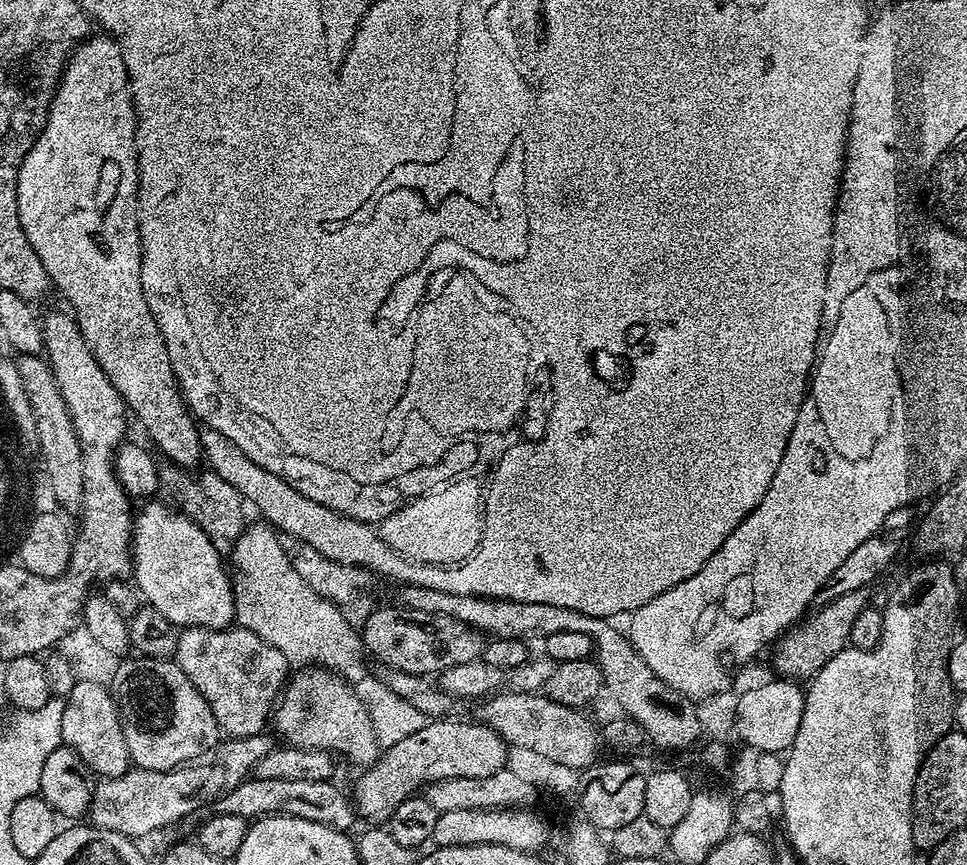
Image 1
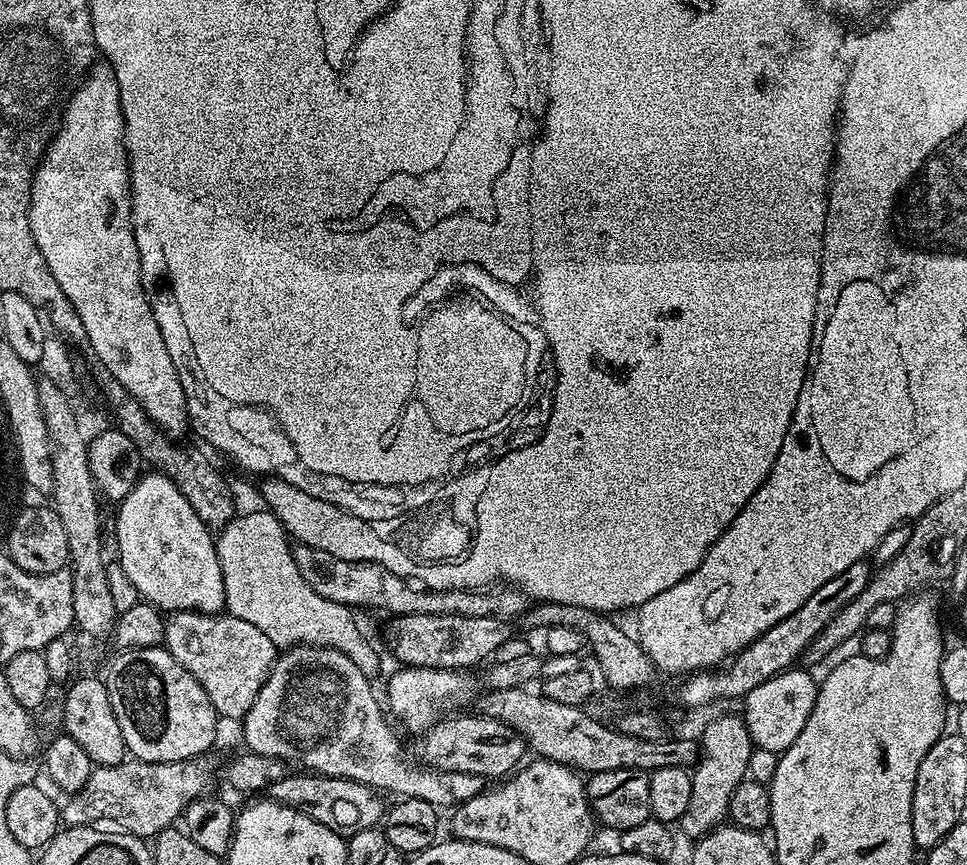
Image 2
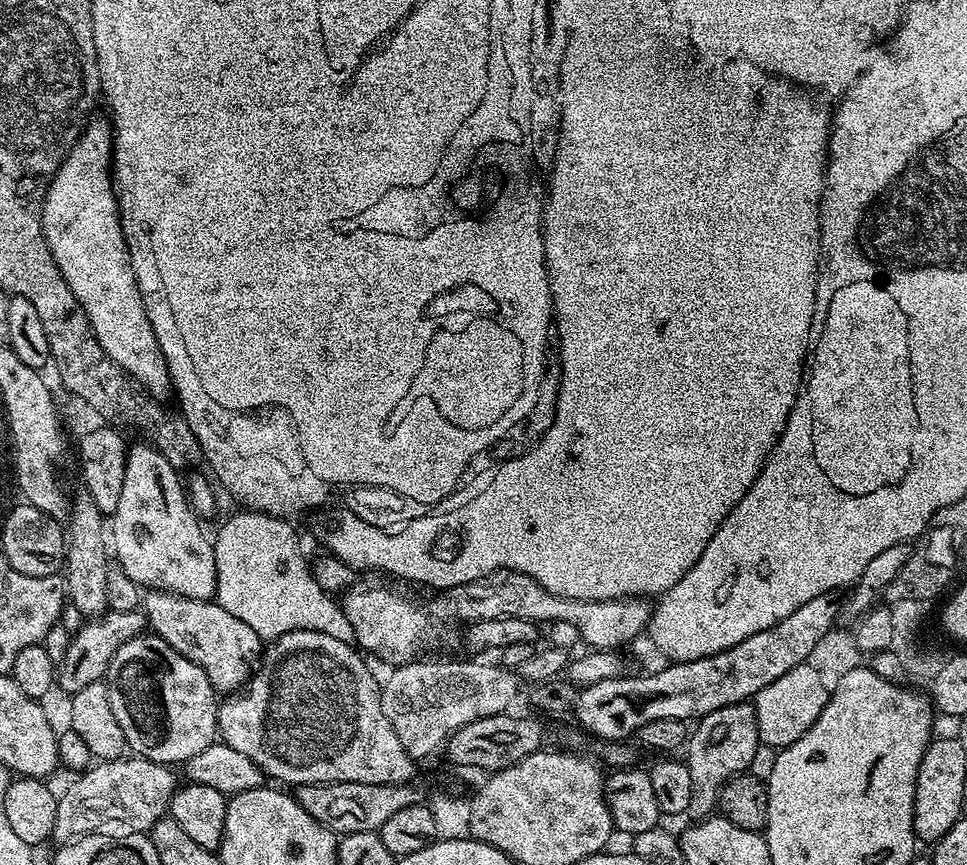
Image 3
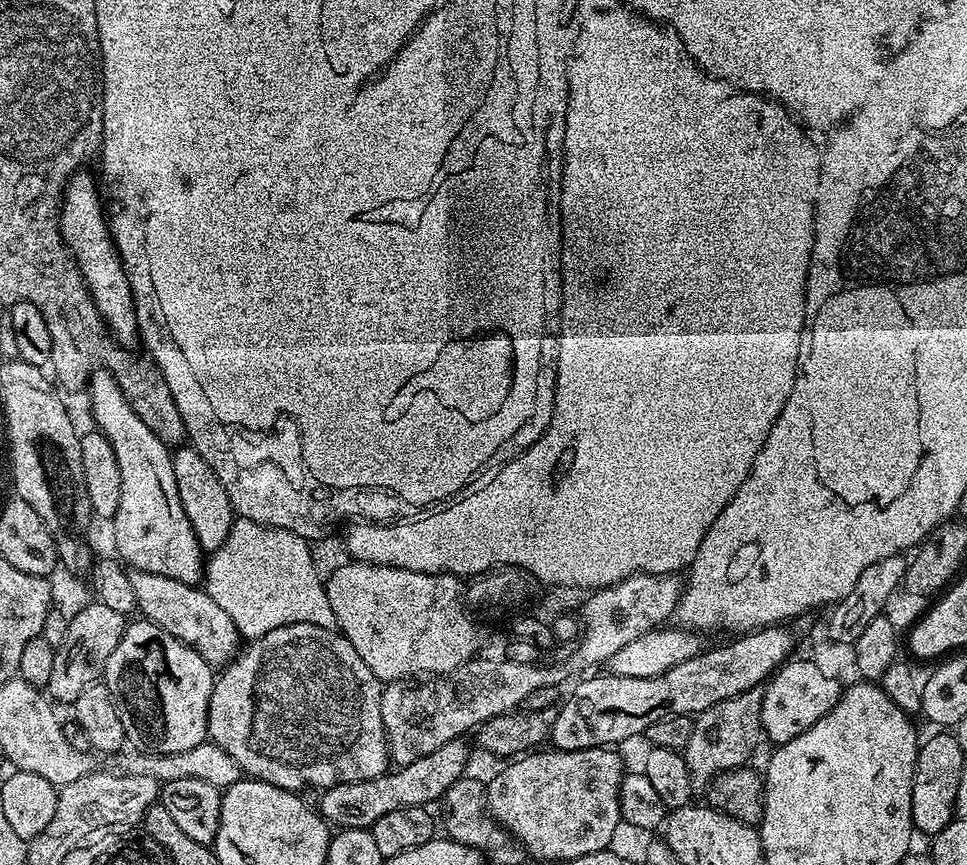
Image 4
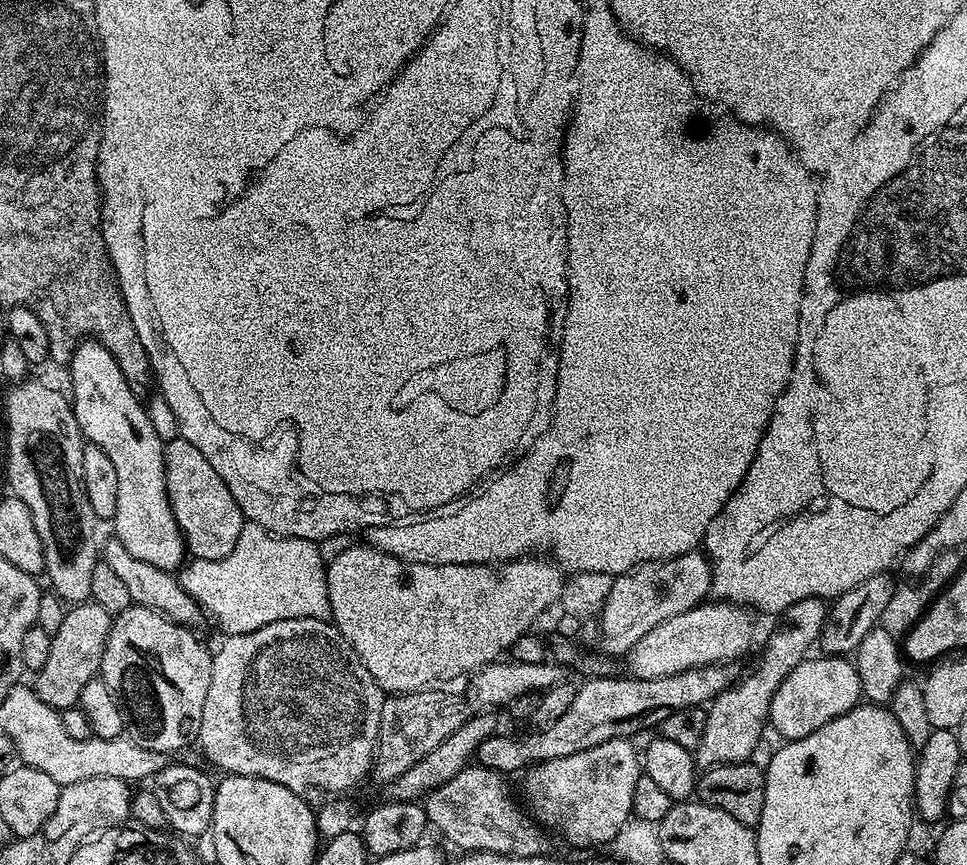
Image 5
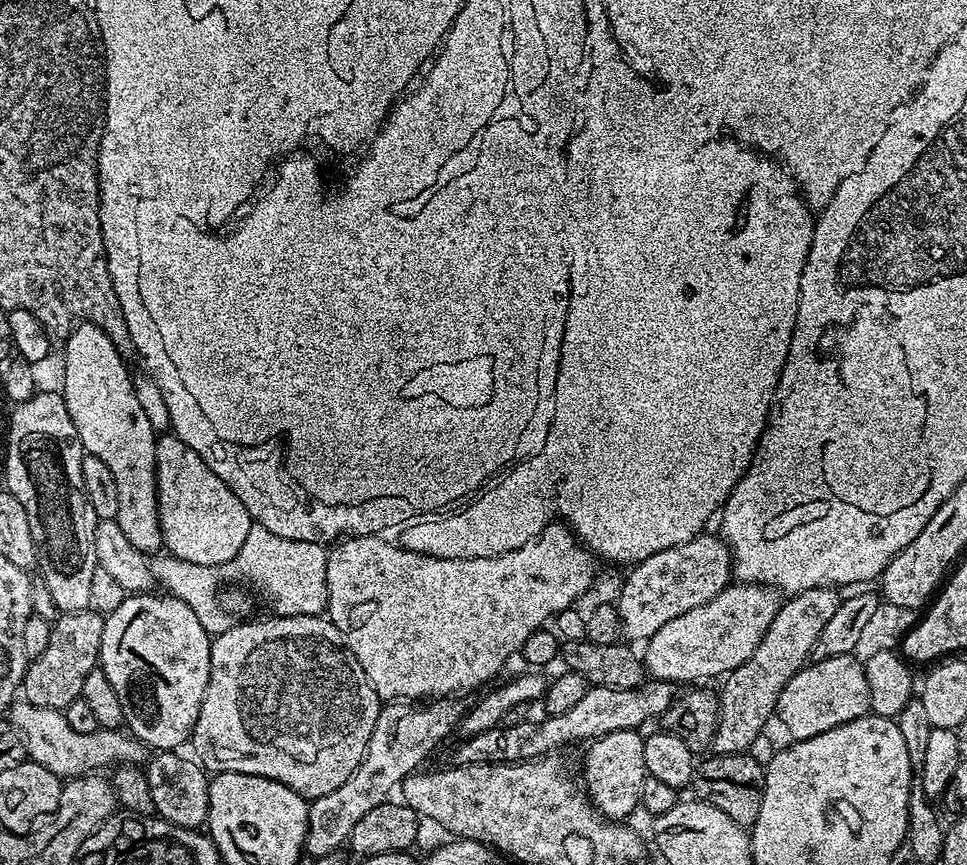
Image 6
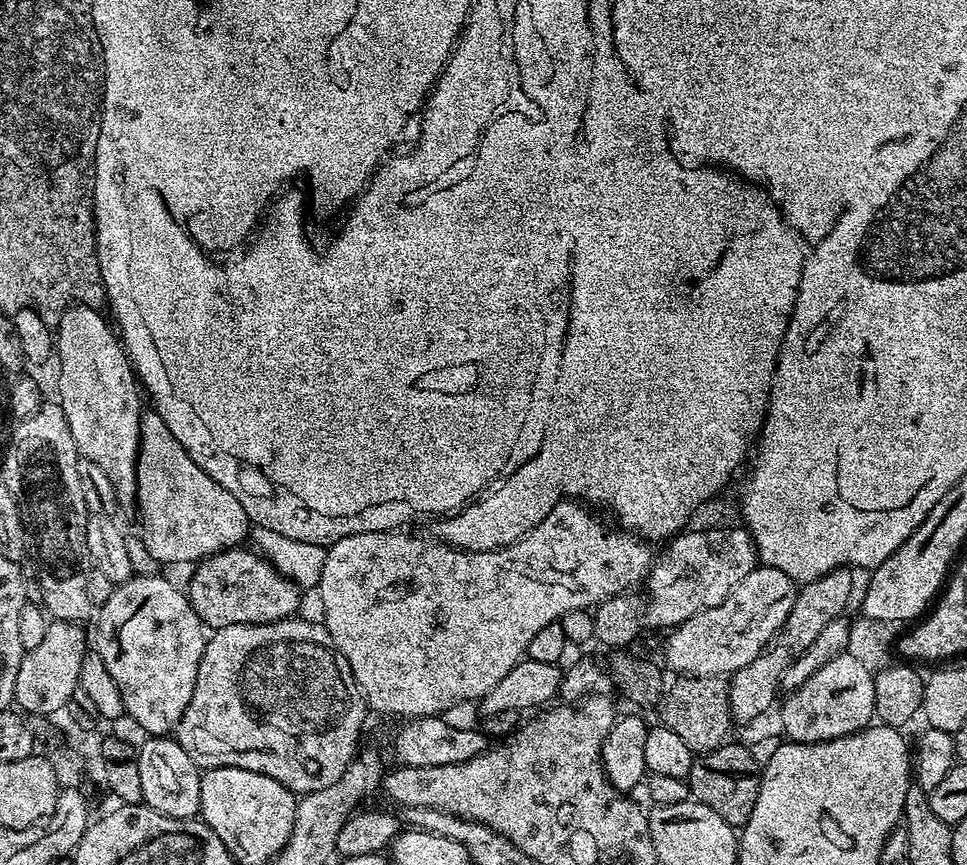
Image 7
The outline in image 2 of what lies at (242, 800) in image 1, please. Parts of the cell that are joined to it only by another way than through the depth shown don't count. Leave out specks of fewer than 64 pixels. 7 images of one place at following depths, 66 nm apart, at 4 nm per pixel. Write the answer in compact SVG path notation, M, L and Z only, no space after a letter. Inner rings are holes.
M307 770L293 773L293 776L292 773L286 774L272 784L271 799L306 814L306 818L314 818L314 822L322 822L322 826L330 830L341 834L361 832L377 827L386 815L385 797L369 784L359 784L337 776L318 776Z

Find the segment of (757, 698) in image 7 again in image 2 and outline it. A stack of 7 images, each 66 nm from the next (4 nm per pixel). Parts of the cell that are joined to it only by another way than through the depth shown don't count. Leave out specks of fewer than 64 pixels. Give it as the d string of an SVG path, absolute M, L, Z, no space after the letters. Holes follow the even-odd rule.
M725 714L710 721L699 739L699 746L701 758L691 769L690 806L686 806L686 814L682 814L678 822L678 828L691 838L705 836L713 828L725 823L730 794L734 794L736 787L747 777L750 754L754 747L746 730L746 722L740 714Z

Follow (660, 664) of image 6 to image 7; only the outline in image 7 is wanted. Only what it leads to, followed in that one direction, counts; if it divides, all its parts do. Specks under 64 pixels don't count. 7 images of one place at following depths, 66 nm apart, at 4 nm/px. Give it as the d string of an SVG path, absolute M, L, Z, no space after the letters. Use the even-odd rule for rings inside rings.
M757 566L718 606L704 609L672 628L664 644L664 660L683 676L727 677L754 662L772 641L790 614L798 591L797 581L782 570Z

